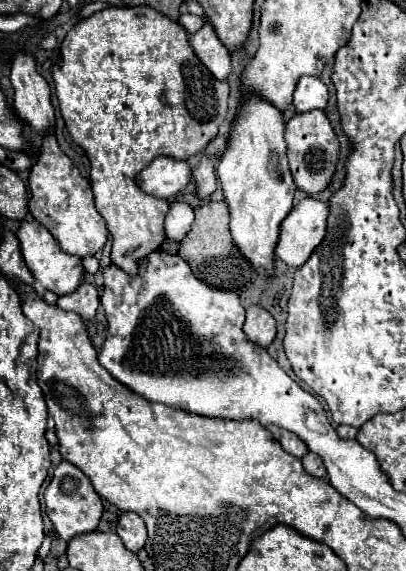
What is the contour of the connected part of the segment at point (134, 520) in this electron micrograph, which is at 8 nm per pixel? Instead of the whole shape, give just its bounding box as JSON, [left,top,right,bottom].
[117,511,147,553]

